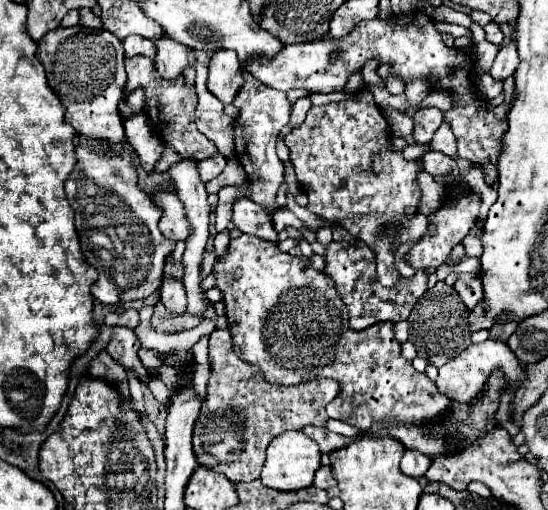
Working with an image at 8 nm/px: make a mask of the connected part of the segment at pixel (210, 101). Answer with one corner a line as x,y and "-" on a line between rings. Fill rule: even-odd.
195,64
197,70
197,80
195,80
195,88
197,88
197,128
215,142
217,150
225,156
225,158
233,158
235,156
235,146
233,146
233,120
223,112
223,102
217,102
215,96
207,90
205,80
207,80
207,66
203,64

